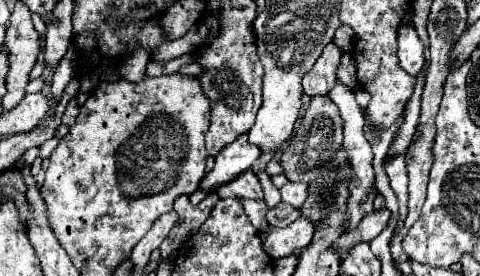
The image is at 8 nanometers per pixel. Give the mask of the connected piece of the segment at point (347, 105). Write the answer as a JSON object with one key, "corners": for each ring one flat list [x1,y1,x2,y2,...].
{"corners":[[336,83,336,87,330,91,330,99,340,107,340,115,344,119,344,147,346,147,346,153,348,153,348,159,350,159,350,165,352,165,352,183,350,183,350,199,348,199,348,215,352,219,352,227,356,227,356,223,362,219,362,211,360,211,360,203,364,203,370,187,374,185,374,169,372,169,372,147,370,143,366,141,364,137,364,117,360,113,360,105,356,103,354,99,354,93,342,85,342,83]]}

